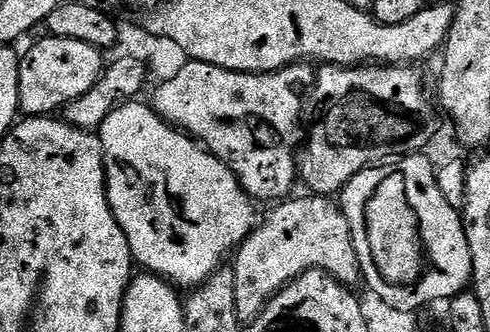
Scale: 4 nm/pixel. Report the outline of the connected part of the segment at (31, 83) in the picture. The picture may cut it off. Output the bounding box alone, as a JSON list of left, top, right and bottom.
[19,35,105,117]

